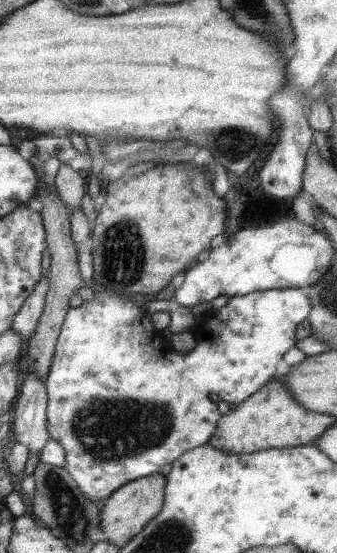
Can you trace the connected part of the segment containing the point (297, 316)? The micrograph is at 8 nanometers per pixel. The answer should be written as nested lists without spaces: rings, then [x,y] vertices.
[[[98,286],[93,287],[94,297],[88,301],[84,300],[79,306],[75,308],[70,308],[68,315],[66,316],[66,321],[62,326],[62,333],[60,334],[60,339],[58,339],[58,345],[56,347],[56,354],[54,354],[53,364],[51,365],[50,373],[48,374],[46,387],[49,395],[49,402],[47,407],[47,418],[49,425],[49,434],[51,435],[51,439],[57,441],[63,449],[65,450],[65,468],[66,471],[74,478],[80,490],[84,491],[84,493],[93,501],[100,502],[103,501],[105,497],[111,496],[112,493],[116,492],[118,489],[124,487],[124,485],[130,484],[130,481],[136,481],[138,479],[142,479],[141,477],[148,477],[150,474],[156,473],[164,467],[164,465],[172,465],[175,461],[181,456],[184,455],[190,449],[194,449],[196,446],[204,445],[210,443],[210,438],[214,437],[214,433],[217,432],[218,422],[222,419],[222,416],[226,416],[218,412],[218,401],[226,401],[230,404],[231,407],[241,404],[243,401],[252,397],[255,393],[259,393],[259,391],[276,375],[276,367],[278,367],[278,363],[280,363],[280,359],[284,359],[284,355],[292,349],[292,347],[297,346],[298,339],[296,339],[296,329],[298,329],[298,323],[302,323],[302,321],[308,320],[311,312],[313,311],[313,299],[305,292],[302,288],[294,288],[294,289],[276,289],[276,290],[268,290],[261,292],[249,293],[245,296],[236,296],[233,298],[229,298],[224,300],[221,303],[218,303],[214,306],[213,310],[204,314],[203,316],[197,317],[199,322],[194,324],[190,331],[196,335],[198,339],[198,343],[196,343],[196,347],[192,349],[190,353],[180,353],[175,351],[170,343],[165,340],[162,333],[159,331],[158,326],[154,325],[153,317],[146,312],[142,305],[136,301],[132,301],[132,299],[126,299],[124,295],[120,292],[112,292],[103,288],[99,288]]]

